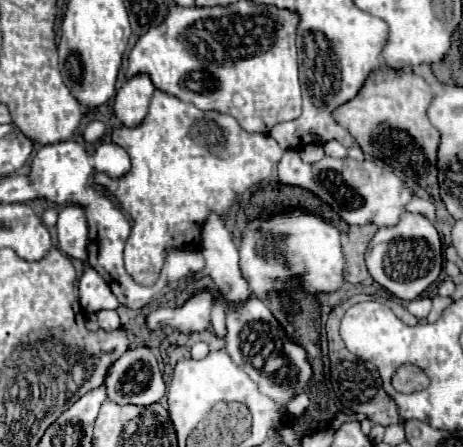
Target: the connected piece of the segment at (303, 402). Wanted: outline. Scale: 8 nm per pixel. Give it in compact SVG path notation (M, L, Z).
M306 391L296 393L296 395L288 401L288 405L286 405L288 413L290 413L290 415L296 415L296 417L298 417L298 415L302 415L306 407L308 407L308 393L306 393Z

